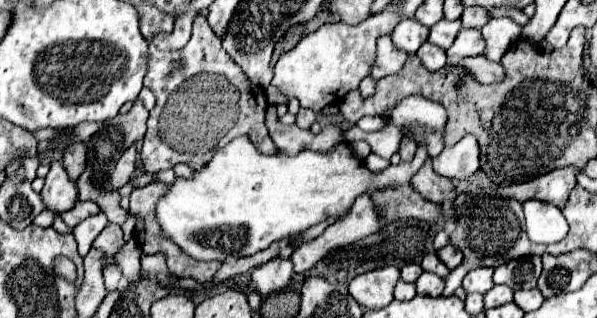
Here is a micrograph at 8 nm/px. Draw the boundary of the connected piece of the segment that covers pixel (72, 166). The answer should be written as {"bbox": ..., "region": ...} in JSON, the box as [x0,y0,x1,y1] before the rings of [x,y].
{"bbox":[62,142,86,180],"region":[[[70,142],[64,148],[62,164],[64,164],[68,176],[72,180],[78,180],[78,176],[82,174],[84,166],[86,166],[86,146],[84,146],[84,142]]]}

